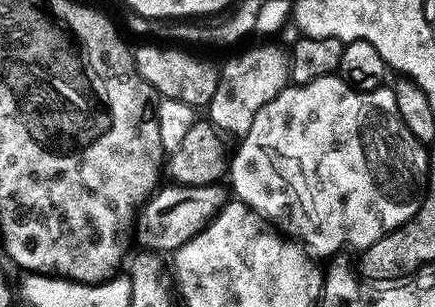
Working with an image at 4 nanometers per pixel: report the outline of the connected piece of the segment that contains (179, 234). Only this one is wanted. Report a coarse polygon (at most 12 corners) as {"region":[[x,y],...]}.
{"region":[[223,184],[156,192],[134,220],[139,248],[171,254],[226,204]]}

